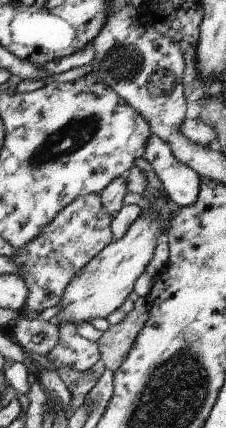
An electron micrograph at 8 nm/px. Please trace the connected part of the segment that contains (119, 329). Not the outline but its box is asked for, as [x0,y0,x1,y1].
[99,297,149,371]

